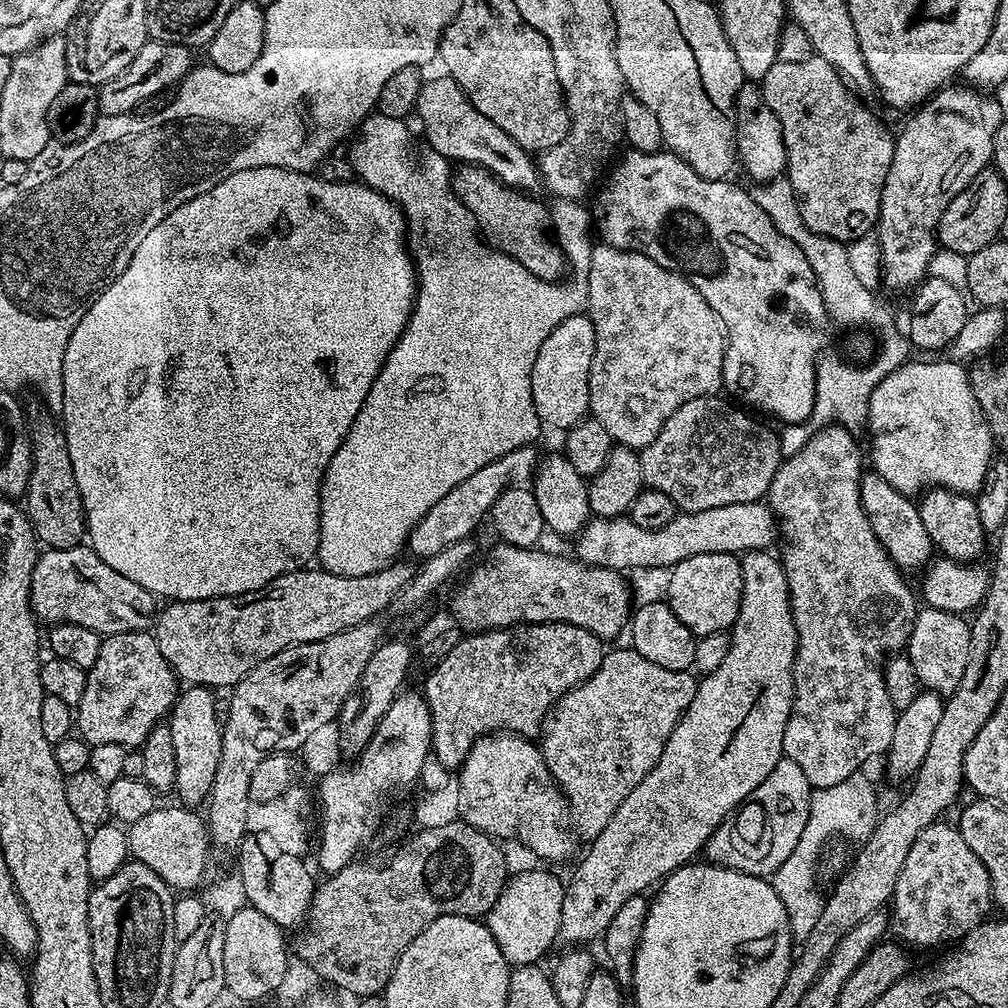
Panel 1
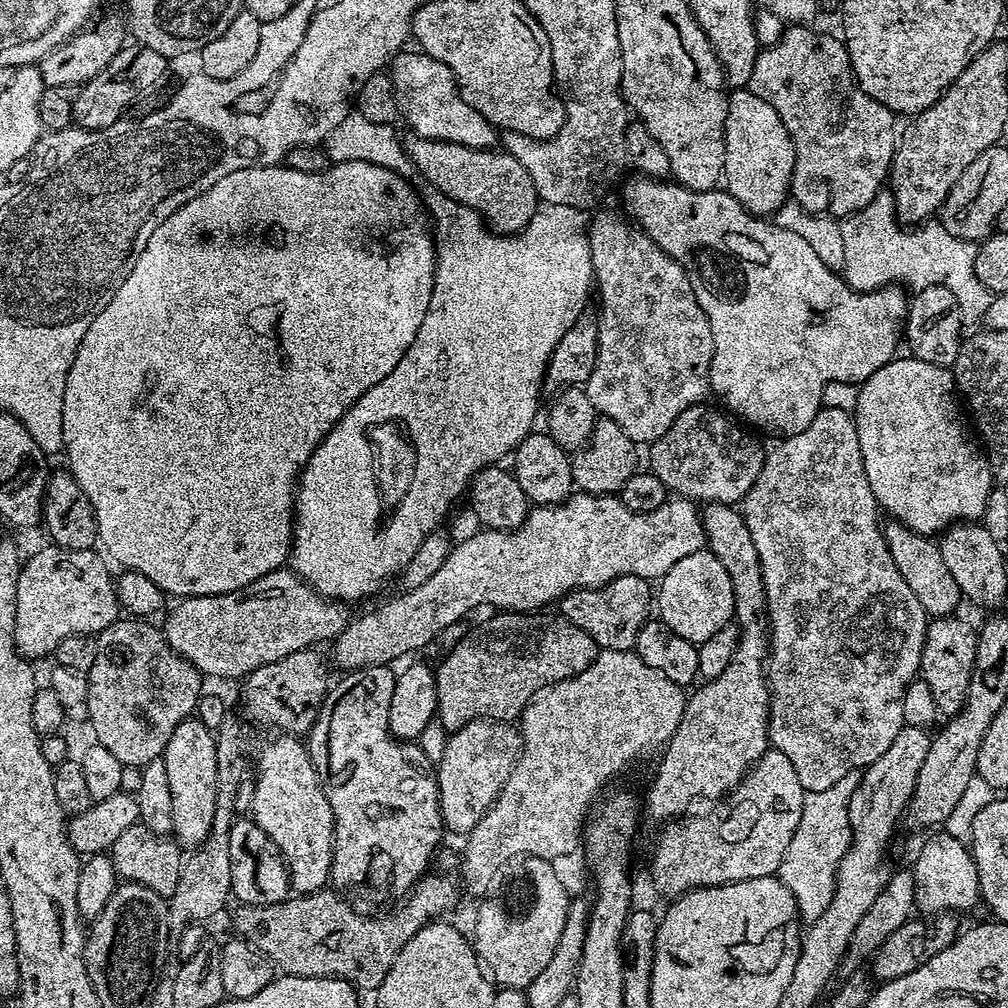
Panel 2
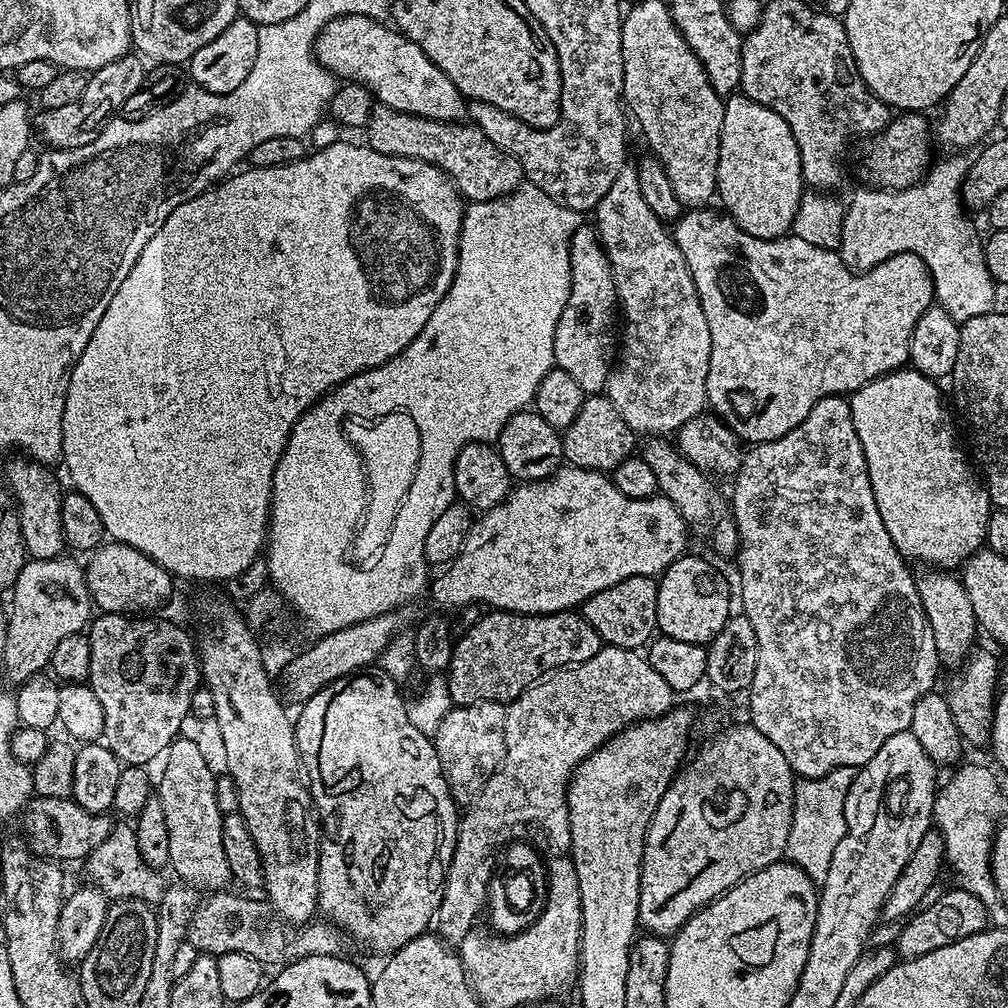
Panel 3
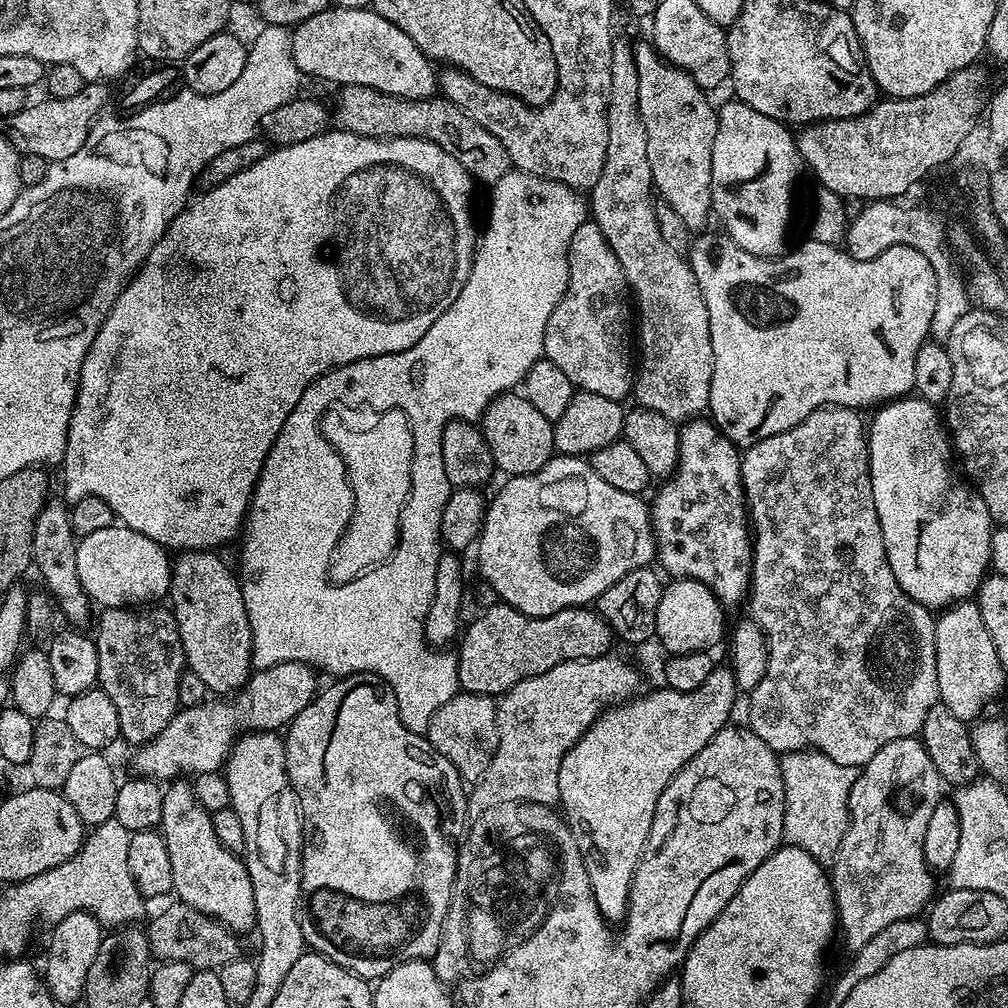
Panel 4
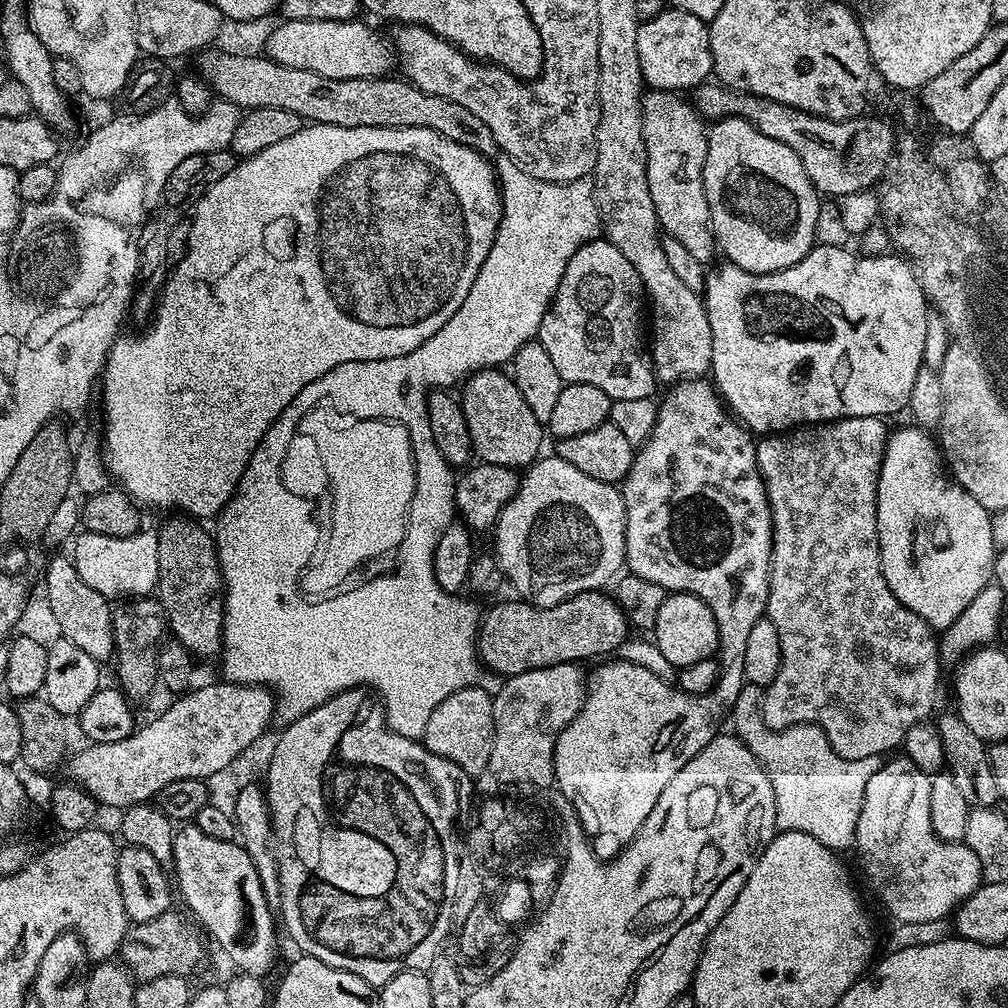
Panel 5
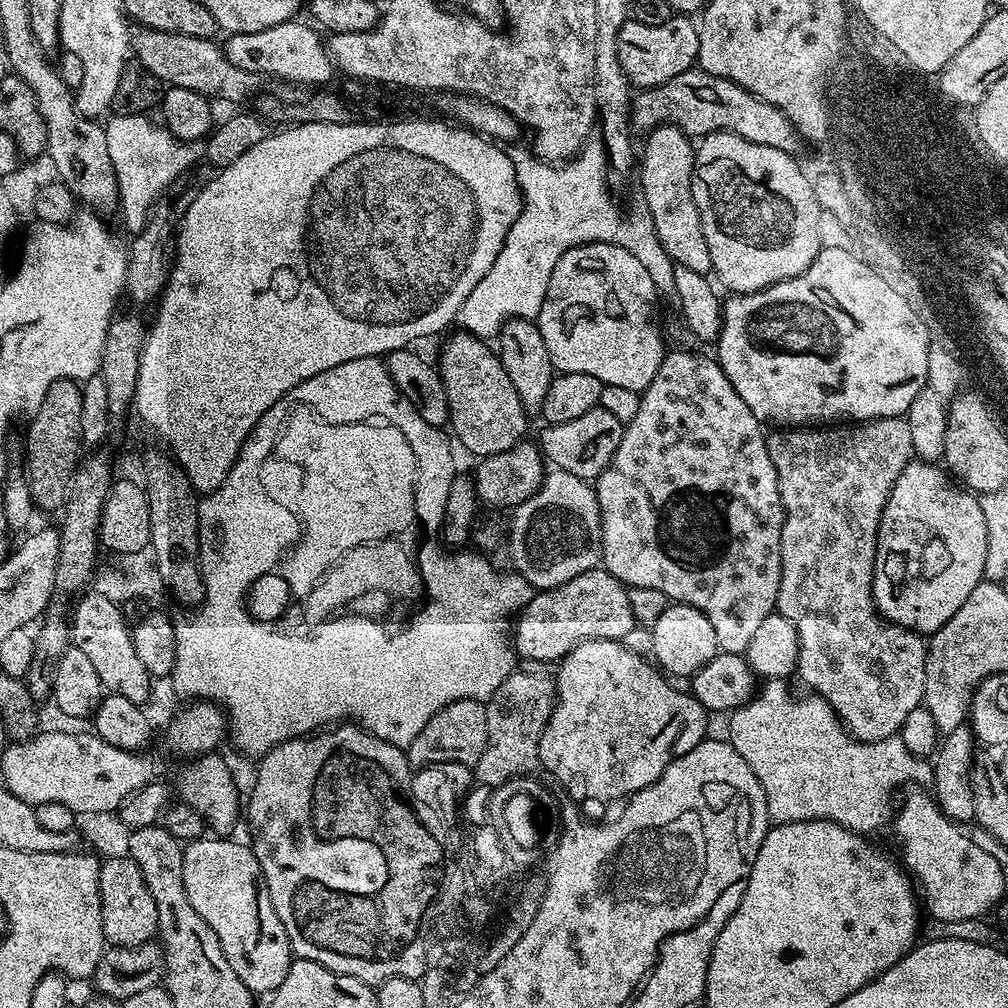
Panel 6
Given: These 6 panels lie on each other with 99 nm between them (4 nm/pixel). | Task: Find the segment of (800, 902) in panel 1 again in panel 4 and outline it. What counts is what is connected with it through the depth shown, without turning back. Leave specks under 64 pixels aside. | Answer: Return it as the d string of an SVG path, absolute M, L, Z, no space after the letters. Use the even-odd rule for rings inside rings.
M815 750L786 752L779 757L779 762L784 783L783 843L806 850L806 854L822 865L831 865L848 829L848 799L857 769L834 762Z

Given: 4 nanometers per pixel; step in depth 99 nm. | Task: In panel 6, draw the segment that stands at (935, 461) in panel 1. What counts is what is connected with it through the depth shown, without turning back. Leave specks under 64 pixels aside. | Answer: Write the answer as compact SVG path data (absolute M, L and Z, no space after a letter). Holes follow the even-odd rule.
M913 459L894 482L880 519L872 575L876 611L912 632L936 632L985 579L987 545L979 499L953 482L943 467Z

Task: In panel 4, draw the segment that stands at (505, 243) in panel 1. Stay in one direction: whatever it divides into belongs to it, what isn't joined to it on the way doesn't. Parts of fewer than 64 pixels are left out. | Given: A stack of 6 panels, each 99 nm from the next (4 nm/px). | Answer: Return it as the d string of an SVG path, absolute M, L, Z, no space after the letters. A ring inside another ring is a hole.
M353 84L343 85L337 92L340 93L336 96L336 108L334 104L334 120L345 132L379 140L407 136L429 140L442 146L450 158L458 158L473 181L480 183L481 180L485 186L496 184L498 178L510 171L506 146L502 146L502 142L498 142L498 138L494 138L486 126L478 126L478 122L474 122L474 118L470 118L470 114L466 114L466 110L454 102L436 96L426 100L398 98L370 86Z

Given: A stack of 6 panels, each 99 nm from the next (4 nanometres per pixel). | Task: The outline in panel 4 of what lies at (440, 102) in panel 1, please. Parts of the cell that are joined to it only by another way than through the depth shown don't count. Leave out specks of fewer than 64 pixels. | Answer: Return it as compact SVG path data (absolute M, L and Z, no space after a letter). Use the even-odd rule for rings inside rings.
M329 6L314 18L306 18L291 29L292 57L298 70L305 76L317 76L320 80L329 80L335 86L353 84L354 86L370 86L374 90L382 90L386 94L394 94L398 98L414 98L426 100L435 97L438 92L438 72L428 55L394 22L386 22L382 14L367 8L342 8Z

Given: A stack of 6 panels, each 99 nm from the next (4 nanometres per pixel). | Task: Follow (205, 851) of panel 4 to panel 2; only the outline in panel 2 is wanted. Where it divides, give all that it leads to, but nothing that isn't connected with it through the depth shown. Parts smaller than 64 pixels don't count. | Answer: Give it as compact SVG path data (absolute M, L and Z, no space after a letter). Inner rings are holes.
M197 718L186 719L174 730L162 759L166 766L166 779L170 782L170 794L174 794L172 832L185 849L195 849L211 834L214 822L216 779L218 778L216 736Z

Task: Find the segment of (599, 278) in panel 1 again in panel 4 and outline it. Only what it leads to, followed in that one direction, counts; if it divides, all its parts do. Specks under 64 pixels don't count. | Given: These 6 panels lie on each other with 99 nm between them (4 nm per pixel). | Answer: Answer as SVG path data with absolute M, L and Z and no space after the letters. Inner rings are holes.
M613 39L606 166L602 166L598 182L590 189L590 216L598 230L602 230L606 242L610 242L610 250L614 250L614 258L618 258L634 297L635 311L636 308L640 311L638 363L634 368L635 403L674 422L687 422L707 409L710 398L710 314L706 314L706 302L702 290L698 290L694 270L681 253L666 246L660 233L650 158L646 158L646 126L642 126L642 114L638 110L638 72L633 51L631 43Z

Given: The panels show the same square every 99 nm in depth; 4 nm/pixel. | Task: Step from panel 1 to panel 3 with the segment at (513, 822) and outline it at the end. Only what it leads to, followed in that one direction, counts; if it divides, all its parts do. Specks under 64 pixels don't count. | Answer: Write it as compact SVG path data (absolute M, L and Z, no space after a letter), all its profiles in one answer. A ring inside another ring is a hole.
M474 702L451 708L436 727L434 743L442 762L448 788L457 805L467 806L475 802L482 786L500 769L506 754L507 707L498 702Z

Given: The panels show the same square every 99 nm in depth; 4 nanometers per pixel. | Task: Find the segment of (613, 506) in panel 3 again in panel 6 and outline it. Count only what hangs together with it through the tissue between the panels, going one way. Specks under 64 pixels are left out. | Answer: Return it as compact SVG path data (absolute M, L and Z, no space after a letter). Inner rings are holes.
M555 470L549 471L540 489L510 516L510 544L515 571L533 589L557 588L601 563L602 526L596 489L589 481Z

